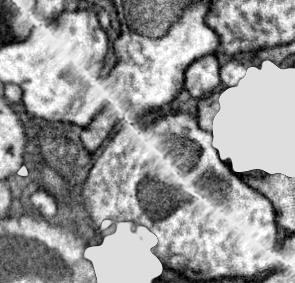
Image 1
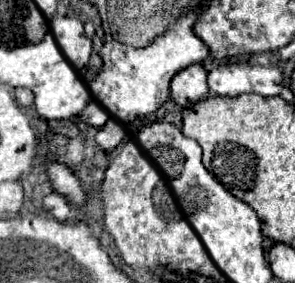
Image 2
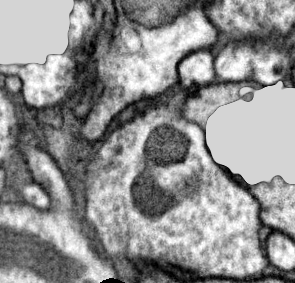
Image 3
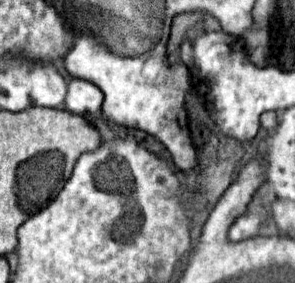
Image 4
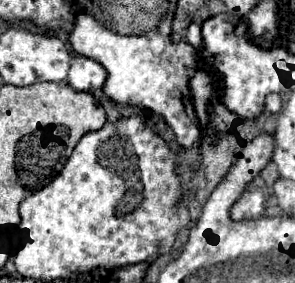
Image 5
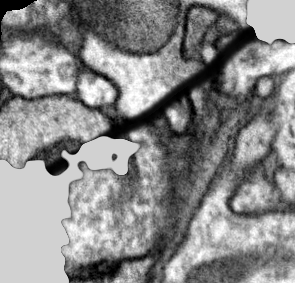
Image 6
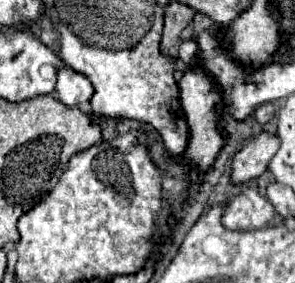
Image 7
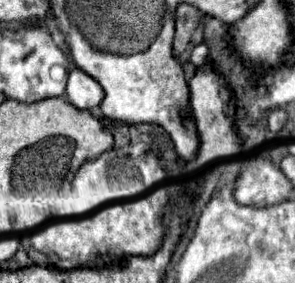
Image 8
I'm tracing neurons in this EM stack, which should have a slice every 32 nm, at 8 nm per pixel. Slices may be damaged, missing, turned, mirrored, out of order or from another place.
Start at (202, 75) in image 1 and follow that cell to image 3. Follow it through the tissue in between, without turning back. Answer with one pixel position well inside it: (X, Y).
(196, 70)

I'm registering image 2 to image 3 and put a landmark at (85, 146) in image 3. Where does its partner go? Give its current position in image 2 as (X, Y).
(103, 152)

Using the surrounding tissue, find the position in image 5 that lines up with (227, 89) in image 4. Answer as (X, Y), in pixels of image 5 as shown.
(232, 70)

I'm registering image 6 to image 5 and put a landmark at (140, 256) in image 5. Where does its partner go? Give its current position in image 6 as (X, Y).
(142, 251)

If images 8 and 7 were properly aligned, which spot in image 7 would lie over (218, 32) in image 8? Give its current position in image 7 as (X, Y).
(208, 31)

